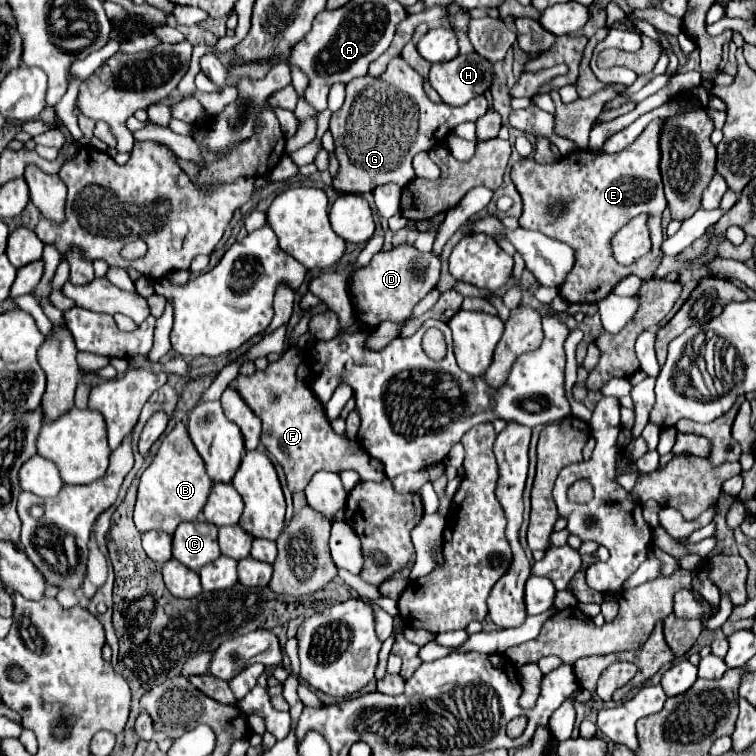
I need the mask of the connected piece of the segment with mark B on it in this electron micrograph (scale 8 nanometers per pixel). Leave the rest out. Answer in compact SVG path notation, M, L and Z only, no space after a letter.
M182 420L162 440L162 446L156 458L140 476L138 500L134 508L136 528L140 532L164 530L166 534L174 534L180 522L194 522L198 518L210 494L210 486L212 486L212 480L204 472L204 462L200 460L200 454L196 452L196 446L188 436L186 420Z

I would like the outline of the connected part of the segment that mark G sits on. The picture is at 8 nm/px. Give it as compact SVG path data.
M400 56L390 60L380 78L366 74L348 82L344 106L332 112L330 132L340 162L338 174L332 176L332 188L336 192L366 194L388 182L406 186L416 178L412 158L418 152L442 144L452 128L462 122L474 122L486 108L488 102L484 96L476 96L460 108L436 104L426 96L424 78L414 68L410 68Z

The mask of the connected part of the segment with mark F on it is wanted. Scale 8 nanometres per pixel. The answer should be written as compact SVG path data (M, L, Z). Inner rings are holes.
M288 348L280 360L270 362L266 370L256 370L252 376L238 374L230 388L234 388L248 408L262 420L262 446L270 456L274 456L286 474L288 488L292 492L300 492L310 482L312 474L318 470L328 472L342 472L342 470L356 470L362 480L384 480L384 472L370 470L370 456L362 450L356 440L344 440L334 434L330 422L324 416L324 406L312 394L306 382L296 378L296 366L302 362L300 348Z

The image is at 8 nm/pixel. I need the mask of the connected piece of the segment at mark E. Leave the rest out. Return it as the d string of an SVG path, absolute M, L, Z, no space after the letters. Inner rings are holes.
M654 120L644 128L644 132L622 152L604 154L590 148L570 152L552 164L540 164L532 156L520 158L512 166L512 182L524 200L524 212L520 216L520 226L528 230L538 230L554 240L560 240L576 252L576 268L568 274L568 280L558 288L558 294L570 304L598 302L606 298L612 288L628 274L642 276L650 280L662 262L662 226L660 216L666 208L666 198L662 192L662 178L658 170L660 148L658 132L662 122ZM554 198L564 198L568 202L568 212L560 220L552 220L546 214L548 204ZM646 212L650 216L650 238L652 250L638 264L622 266L612 254L612 238L616 232L628 224L634 216Z

